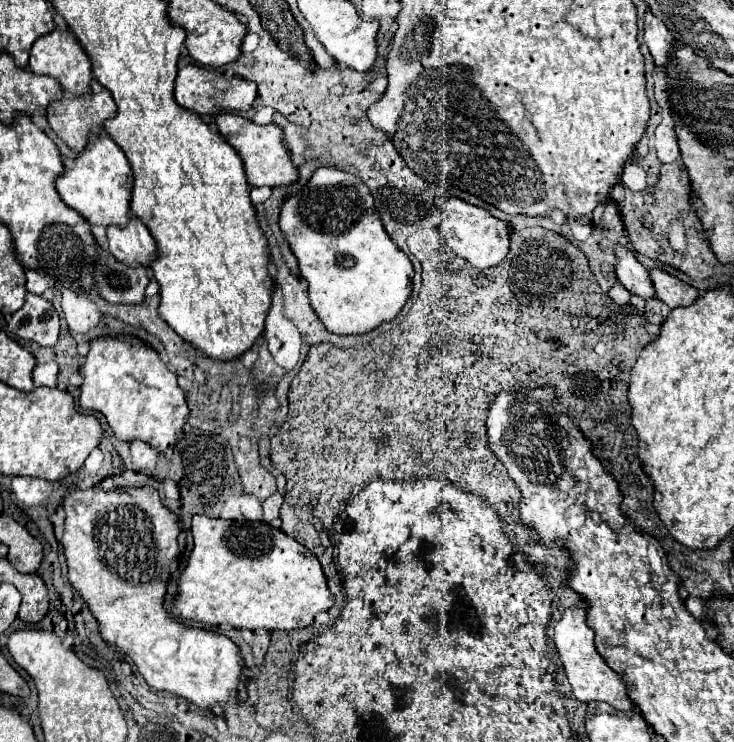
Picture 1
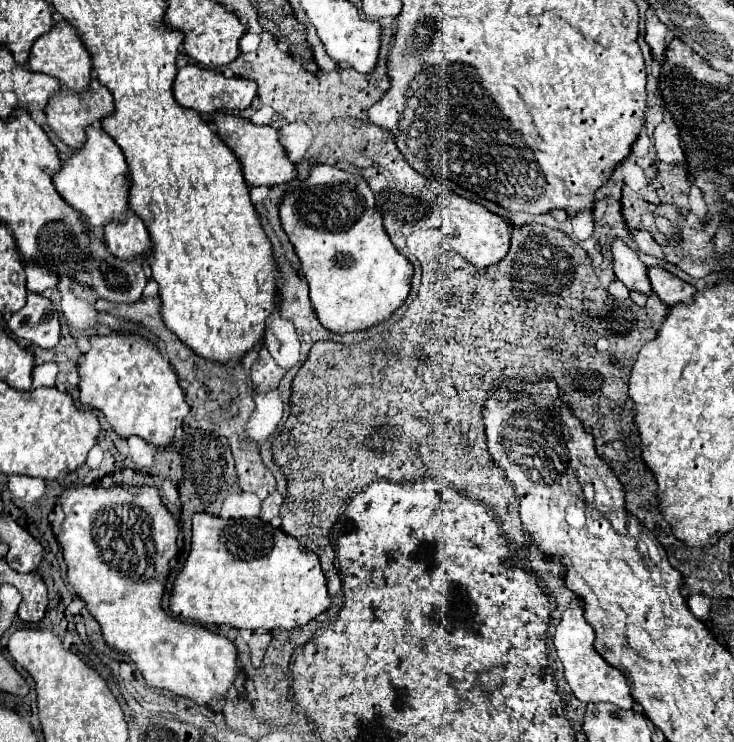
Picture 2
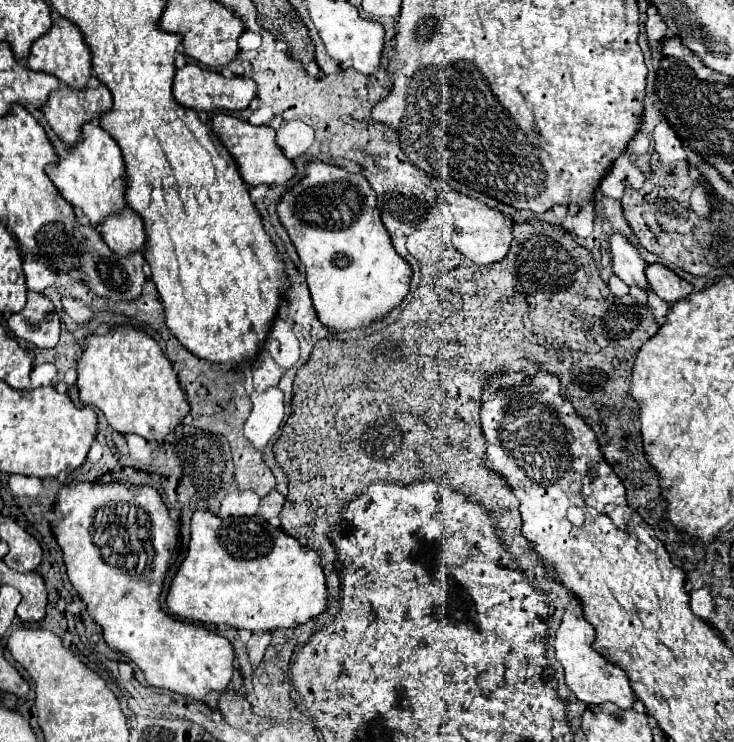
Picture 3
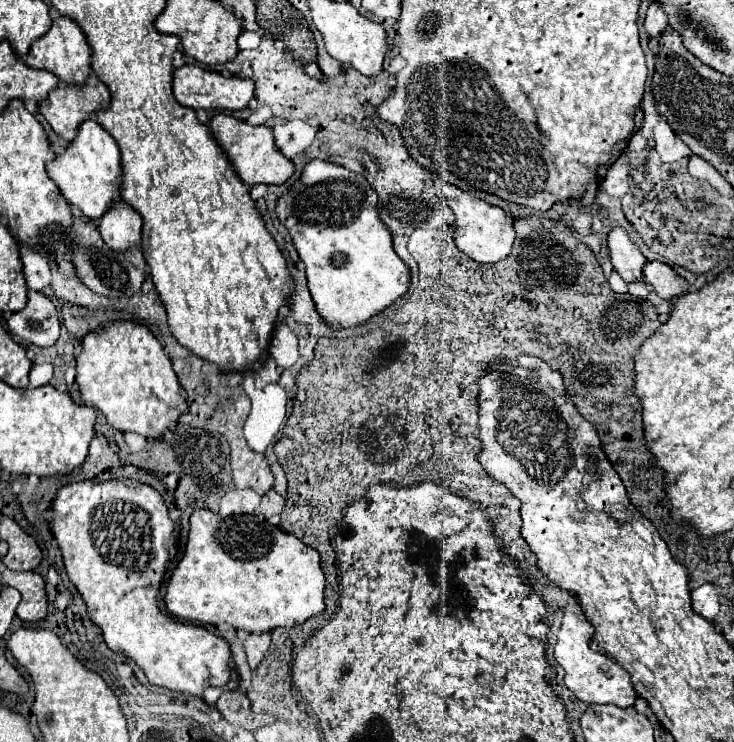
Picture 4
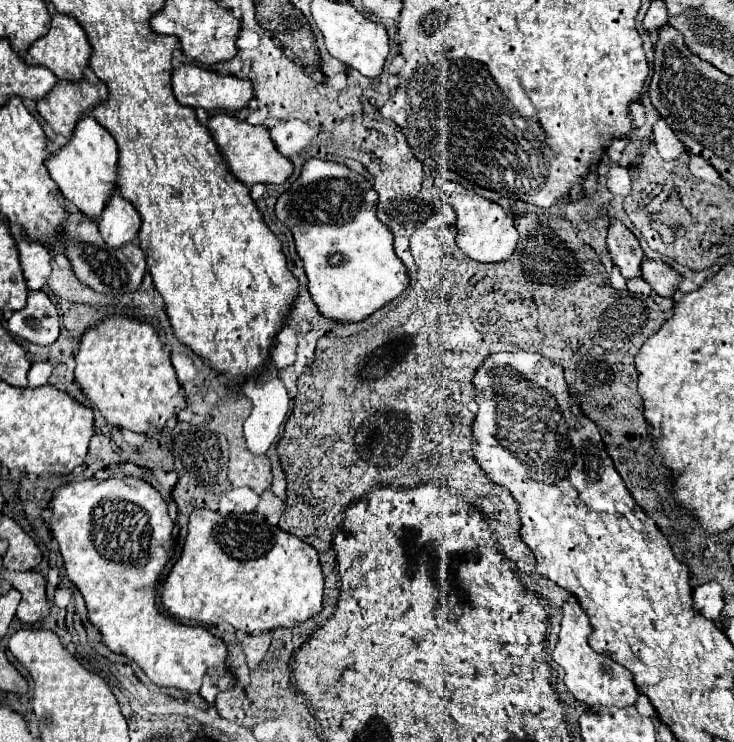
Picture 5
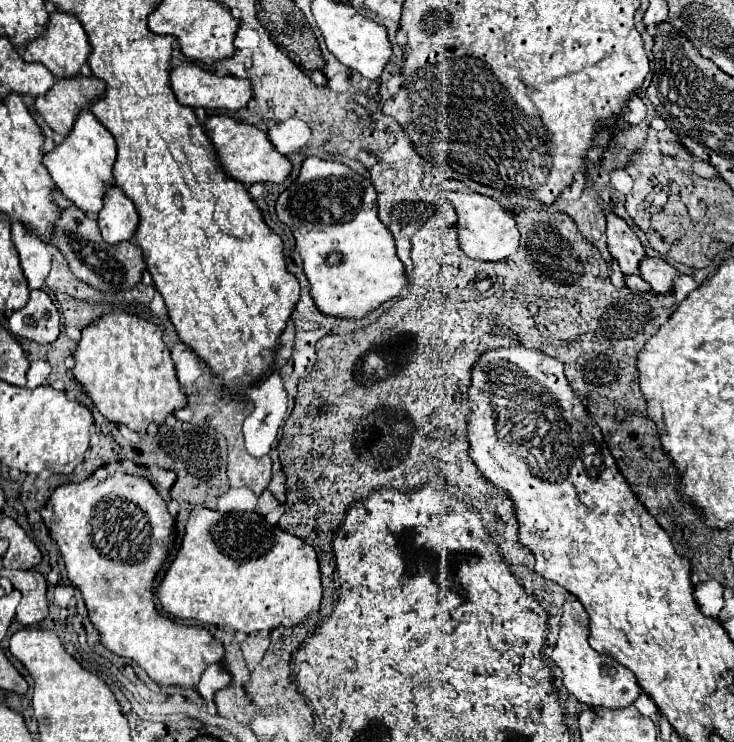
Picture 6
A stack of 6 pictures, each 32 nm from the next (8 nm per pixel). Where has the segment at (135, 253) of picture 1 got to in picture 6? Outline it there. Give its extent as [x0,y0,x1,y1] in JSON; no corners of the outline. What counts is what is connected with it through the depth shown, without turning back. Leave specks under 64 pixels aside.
[98,186,138,244]

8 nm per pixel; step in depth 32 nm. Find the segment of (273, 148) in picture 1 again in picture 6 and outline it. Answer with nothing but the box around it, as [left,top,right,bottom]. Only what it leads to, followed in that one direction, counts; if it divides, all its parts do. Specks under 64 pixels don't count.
[204,114,292,186]

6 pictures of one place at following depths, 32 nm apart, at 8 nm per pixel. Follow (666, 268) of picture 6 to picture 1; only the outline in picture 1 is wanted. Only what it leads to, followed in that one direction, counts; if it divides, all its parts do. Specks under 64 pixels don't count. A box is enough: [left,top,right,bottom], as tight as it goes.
[650,268,698,308]

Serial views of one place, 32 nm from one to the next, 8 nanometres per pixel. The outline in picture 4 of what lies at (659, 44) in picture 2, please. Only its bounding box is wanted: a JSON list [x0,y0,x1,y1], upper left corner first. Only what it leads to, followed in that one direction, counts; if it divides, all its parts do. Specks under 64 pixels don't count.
[644,2,668,38]

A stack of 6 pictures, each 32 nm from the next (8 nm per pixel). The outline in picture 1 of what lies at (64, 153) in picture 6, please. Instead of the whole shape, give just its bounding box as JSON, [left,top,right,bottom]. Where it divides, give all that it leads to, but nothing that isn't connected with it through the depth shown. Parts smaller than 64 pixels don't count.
[56,130,132,226]

